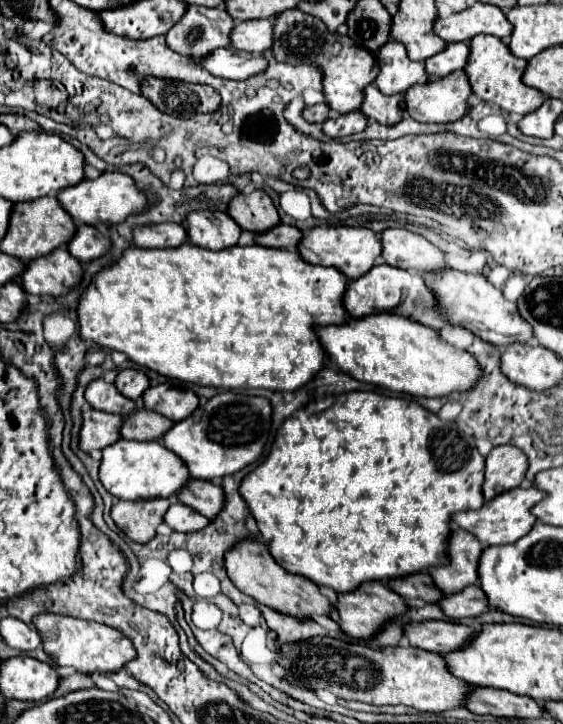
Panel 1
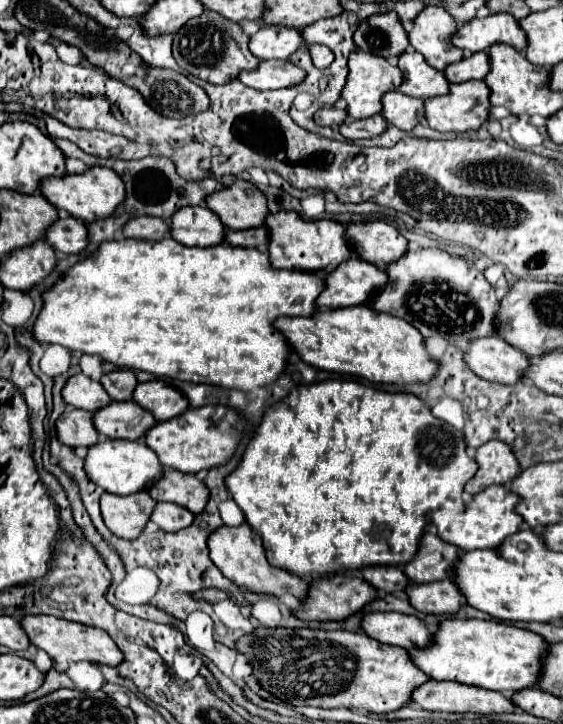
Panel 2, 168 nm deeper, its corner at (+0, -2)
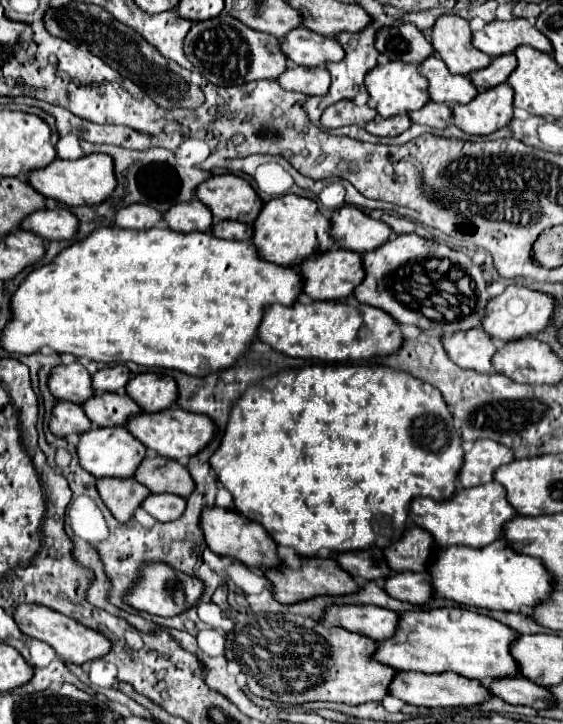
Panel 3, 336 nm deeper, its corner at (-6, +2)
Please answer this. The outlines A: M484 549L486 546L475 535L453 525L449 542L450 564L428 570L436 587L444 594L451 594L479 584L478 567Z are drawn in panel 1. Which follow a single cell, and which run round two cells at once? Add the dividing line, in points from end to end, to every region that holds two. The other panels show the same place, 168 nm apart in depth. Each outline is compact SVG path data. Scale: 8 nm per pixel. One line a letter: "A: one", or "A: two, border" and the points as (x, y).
A: one

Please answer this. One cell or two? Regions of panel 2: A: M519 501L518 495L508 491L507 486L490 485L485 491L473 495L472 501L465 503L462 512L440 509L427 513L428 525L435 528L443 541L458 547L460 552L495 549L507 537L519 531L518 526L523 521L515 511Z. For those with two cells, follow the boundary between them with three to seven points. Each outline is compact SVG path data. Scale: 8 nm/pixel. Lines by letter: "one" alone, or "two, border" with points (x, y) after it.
A: one

